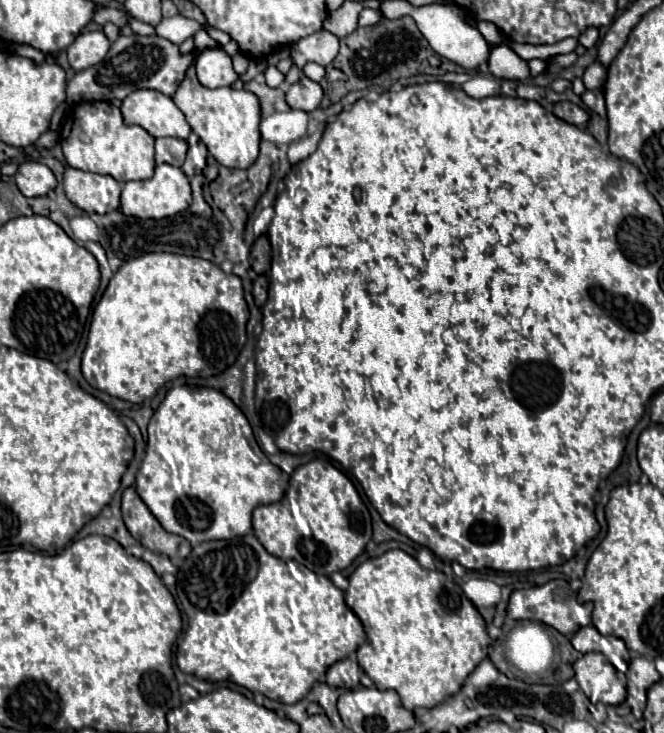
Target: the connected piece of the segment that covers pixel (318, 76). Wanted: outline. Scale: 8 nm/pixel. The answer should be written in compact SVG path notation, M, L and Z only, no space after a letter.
M308 62L308 64L302 68L302 72L304 72L310 80L314 80L314 82L320 82L320 80L324 78L324 66L314 64L314 62Z

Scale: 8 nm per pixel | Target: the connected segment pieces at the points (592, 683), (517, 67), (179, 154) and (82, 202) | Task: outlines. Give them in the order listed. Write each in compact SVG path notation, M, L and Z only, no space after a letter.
M588 652L580 660L576 660L574 672L576 672L574 678L580 684L580 690L592 702L620 704L626 699L625 673L618 672L600 652Z
M502 42L500 46L496 46L492 50L492 54L489 54L487 65L490 68L490 72L496 78L504 78L504 80L526 80L530 76L528 64L522 58L518 58L508 48L506 42Z
M158 138L156 140L156 162L162 164L172 164L172 166L182 166L186 158L188 144L186 140L180 138Z
M66 168L64 192L84 212L103 215L120 208L122 186L111 176L100 176L78 168Z

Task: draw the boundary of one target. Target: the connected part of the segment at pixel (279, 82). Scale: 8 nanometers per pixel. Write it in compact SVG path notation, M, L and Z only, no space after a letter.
M268 66L268 68L266 68L266 84L268 84L268 86L272 86L272 88L286 86L284 82L286 82L286 76L280 74L274 66Z

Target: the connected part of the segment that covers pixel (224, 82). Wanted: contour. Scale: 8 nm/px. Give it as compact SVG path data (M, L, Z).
M204 50L198 56L196 76L206 88L230 86L238 80L238 74L232 66L232 58L224 50Z

